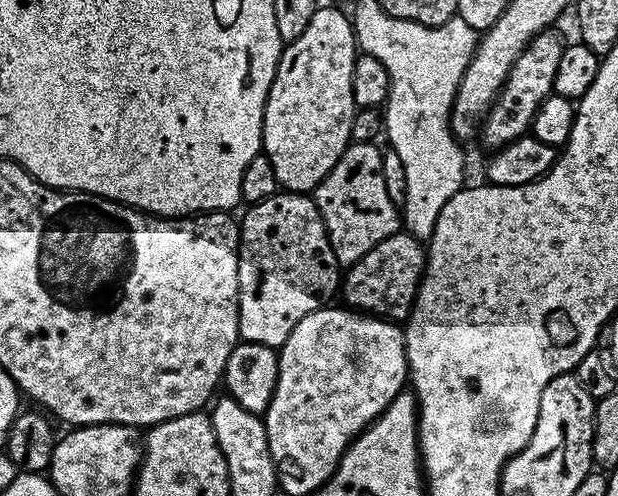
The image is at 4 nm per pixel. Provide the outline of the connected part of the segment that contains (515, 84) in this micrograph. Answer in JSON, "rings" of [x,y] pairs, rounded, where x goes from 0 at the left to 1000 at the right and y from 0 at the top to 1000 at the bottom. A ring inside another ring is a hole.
{"rings":[[[888,58],[869,69],[848,97],[848,105],[841,105],[835,129],[828,129],[806,200],[793,216],[777,254],[777,280],[791,298],[819,294],[828,282],[846,276],[862,256],[874,210],[895,183],[900,137],[913,99],[908,73],[896,67],[895,58]]]}

